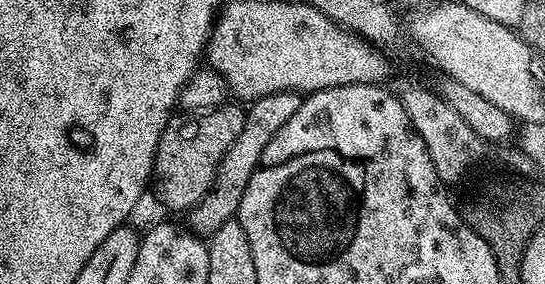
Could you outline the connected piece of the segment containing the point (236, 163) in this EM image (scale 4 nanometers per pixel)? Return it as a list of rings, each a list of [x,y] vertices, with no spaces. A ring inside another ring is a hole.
[[[279,92],[248,103],[243,120],[243,132],[239,132],[235,144],[227,152],[225,161],[221,163],[213,189],[209,191],[205,201],[188,211],[187,218],[193,221],[192,229],[198,235],[211,236],[222,224],[230,221],[236,215],[239,204],[243,200],[243,192],[247,192],[247,184],[251,180],[251,176],[261,165],[263,148],[267,148],[267,144],[271,144],[275,132],[279,132],[279,128],[283,128],[283,124],[287,120],[291,120],[291,116],[295,116],[302,101],[300,93]]]

